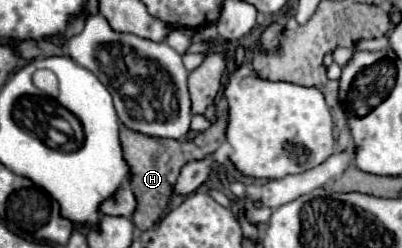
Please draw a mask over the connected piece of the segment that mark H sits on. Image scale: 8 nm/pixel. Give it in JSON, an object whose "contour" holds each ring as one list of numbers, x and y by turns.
{"contour":[[222,111,210,129,198,133,198,137,192,141,182,141,182,145,152,145,150,135,136,133,124,125,120,127,122,151,124,151,124,157,132,171,130,185,136,195,136,201,138,201,138,209,132,217,132,221,138,229,148,231,160,221,160,217,164,215,164,211,170,203,170,197,174,193,174,185,180,175,180,169,192,159,202,159,202,157,214,153,218,149,218,145,226,141,226,127,228,127,228,111]]}

